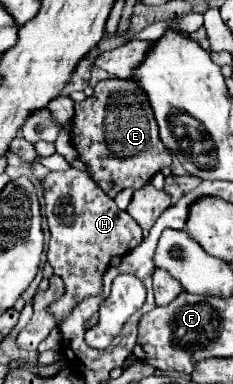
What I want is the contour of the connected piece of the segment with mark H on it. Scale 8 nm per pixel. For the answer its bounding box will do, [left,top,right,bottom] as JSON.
[42,166,142,320]

